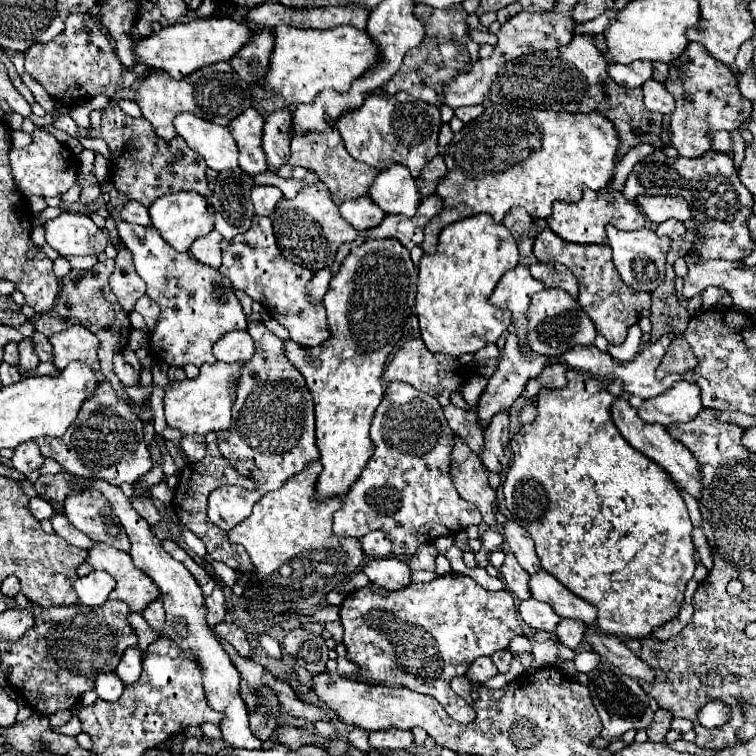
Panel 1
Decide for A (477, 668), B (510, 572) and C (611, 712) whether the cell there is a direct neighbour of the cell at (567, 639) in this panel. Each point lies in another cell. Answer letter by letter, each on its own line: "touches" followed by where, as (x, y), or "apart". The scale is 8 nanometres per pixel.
A: apart
B: apart
C: apart

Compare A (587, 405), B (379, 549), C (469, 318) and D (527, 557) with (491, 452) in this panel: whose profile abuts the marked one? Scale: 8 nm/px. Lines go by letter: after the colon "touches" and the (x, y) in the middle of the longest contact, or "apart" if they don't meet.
A: touches (511, 455)
B: apart
C: apart
D: apart

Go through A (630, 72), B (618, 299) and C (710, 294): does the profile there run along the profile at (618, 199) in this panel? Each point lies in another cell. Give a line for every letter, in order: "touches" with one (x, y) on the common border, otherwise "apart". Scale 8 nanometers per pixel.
A: apart
B: touches (571, 241)
C: apart

